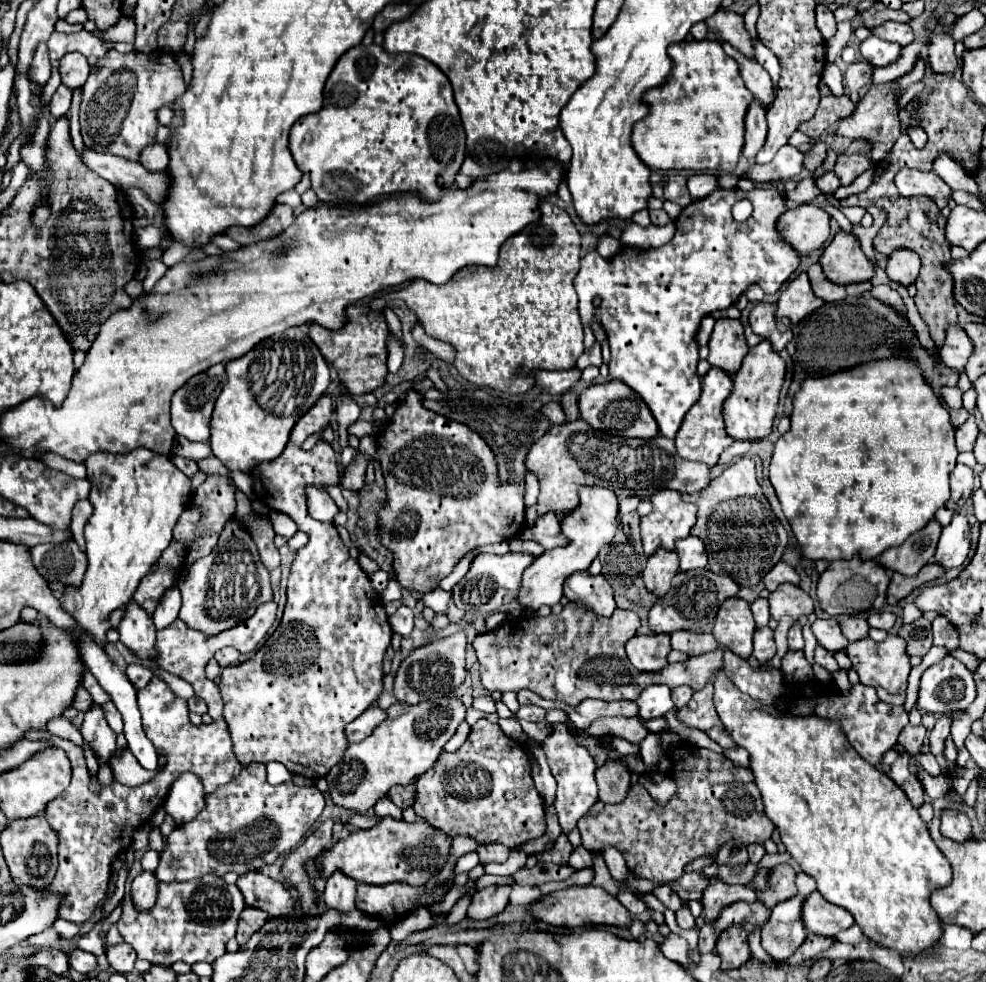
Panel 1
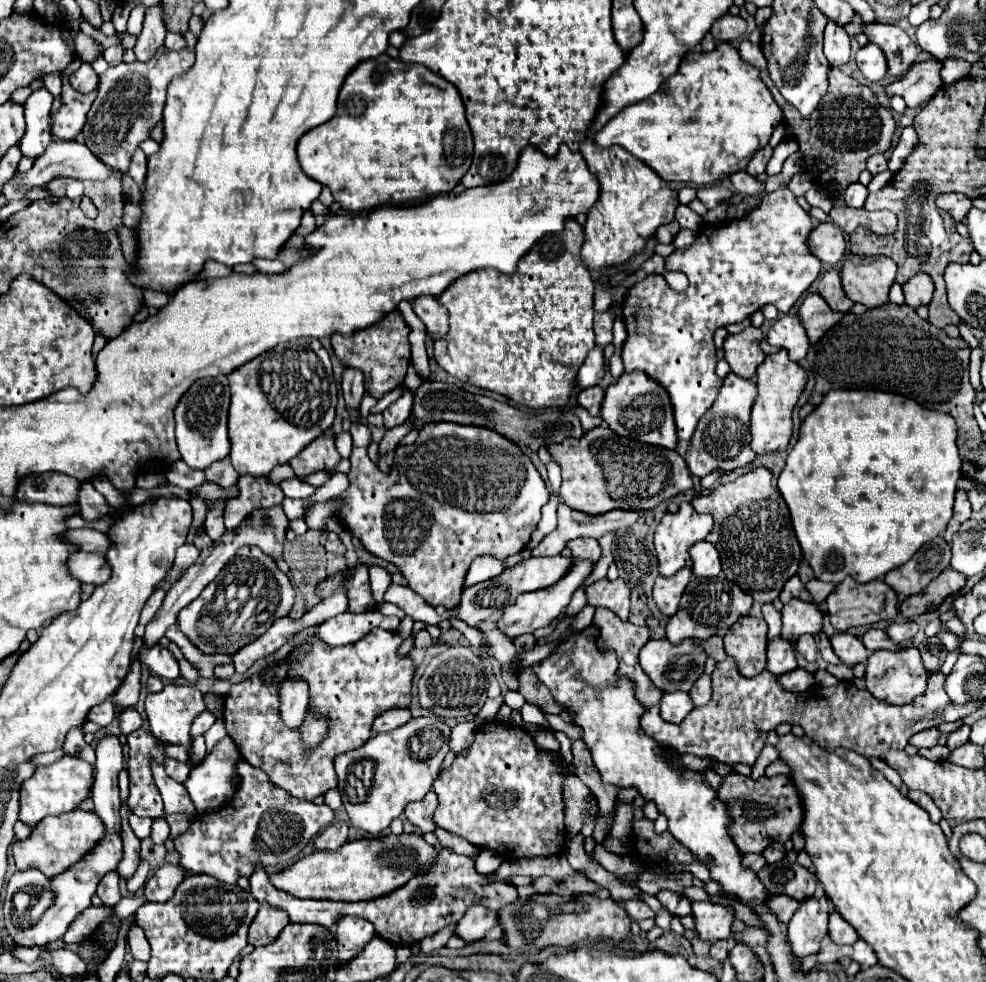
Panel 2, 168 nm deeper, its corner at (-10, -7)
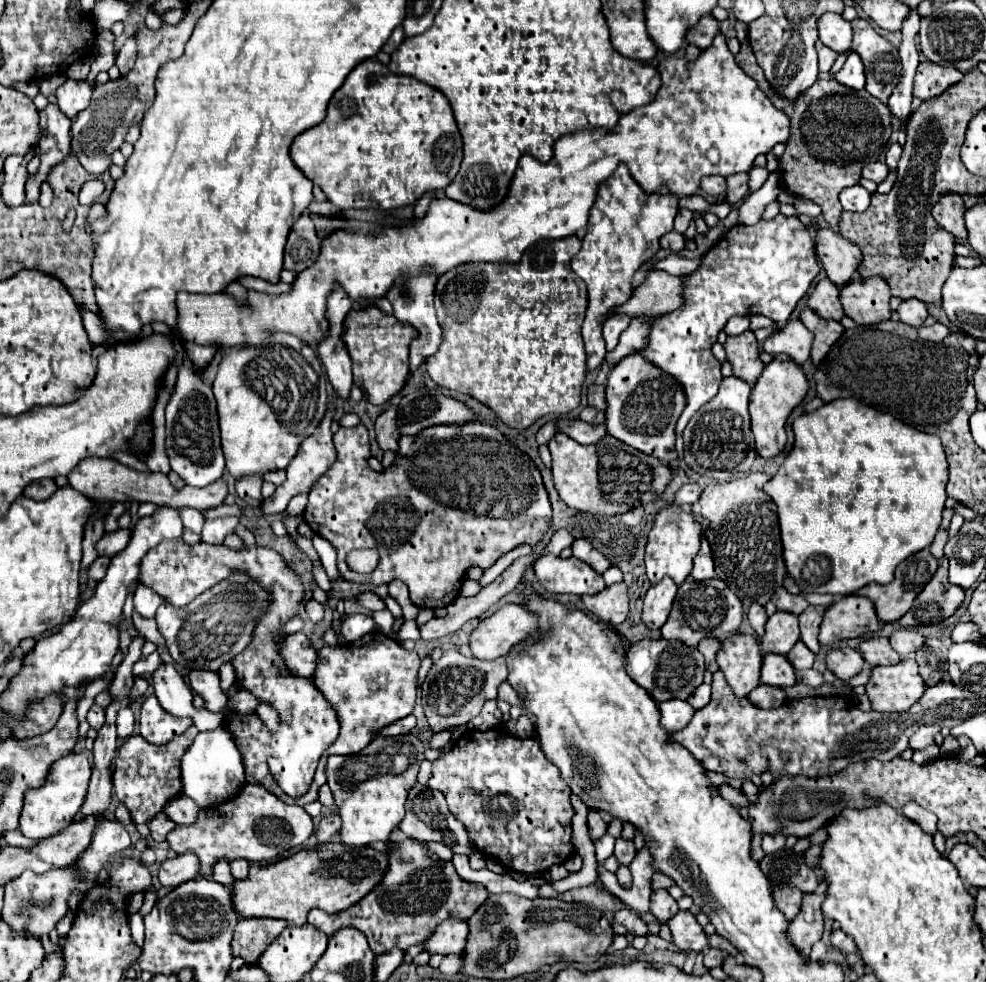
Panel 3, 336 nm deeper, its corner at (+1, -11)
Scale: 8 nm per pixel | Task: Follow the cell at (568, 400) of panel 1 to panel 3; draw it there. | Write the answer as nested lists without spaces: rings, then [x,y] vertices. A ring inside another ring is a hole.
[[[600,384],[588,386],[588,404],[598,408],[598,410],[606,410],[606,392],[604,392],[604,386],[600,386]]]

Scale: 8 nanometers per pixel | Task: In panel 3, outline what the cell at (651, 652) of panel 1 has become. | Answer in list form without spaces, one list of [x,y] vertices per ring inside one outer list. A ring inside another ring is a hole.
[[[644,638],[638,644],[632,646],[632,650],[636,648],[648,648],[650,650],[650,658],[652,658],[652,666],[646,670],[644,676],[638,676],[636,682],[640,686],[644,686],[646,690],[650,690],[652,698],[656,702],[664,702],[664,700],[672,700],[672,698],[680,698],[686,700],[704,680],[704,656],[698,652],[698,648],[690,648],[680,640],[650,640]]]

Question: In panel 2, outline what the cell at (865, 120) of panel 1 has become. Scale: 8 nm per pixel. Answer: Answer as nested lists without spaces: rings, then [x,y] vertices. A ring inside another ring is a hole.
[[[925,60],[913,64],[905,76],[889,82],[885,92],[889,98],[901,96],[907,108],[921,106],[929,96],[933,96],[941,88],[941,62],[939,60]]]

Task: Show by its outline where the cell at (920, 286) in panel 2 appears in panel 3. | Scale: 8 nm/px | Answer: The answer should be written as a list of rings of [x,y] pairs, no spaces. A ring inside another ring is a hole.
[[[904,300],[898,308],[898,318],[900,318],[900,322],[904,322],[912,328],[920,328],[924,324],[924,320],[928,318],[926,304],[922,304],[920,300]]]

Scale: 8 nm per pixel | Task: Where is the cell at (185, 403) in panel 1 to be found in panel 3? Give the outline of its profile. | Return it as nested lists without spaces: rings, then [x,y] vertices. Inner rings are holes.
[[[184,360],[178,366],[178,380],[166,406],[166,454],[172,470],[190,486],[208,486],[224,472],[224,456],[220,446],[216,398],[192,366]]]

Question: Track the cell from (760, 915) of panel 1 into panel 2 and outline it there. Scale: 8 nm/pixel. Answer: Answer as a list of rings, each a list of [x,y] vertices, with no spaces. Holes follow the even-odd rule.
[[[771,896],[769,900],[765,900],[765,908],[769,908],[785,928],[785,924],[789,924],[789,920],[793,918],[793,908],[799,908],[799,902],[789,896]]]

